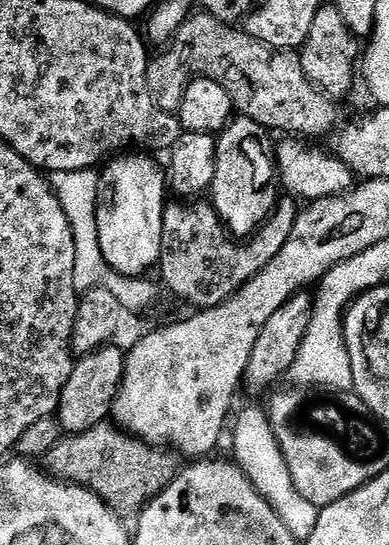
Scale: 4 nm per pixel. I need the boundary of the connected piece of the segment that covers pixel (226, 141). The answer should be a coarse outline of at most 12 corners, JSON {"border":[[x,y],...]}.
{"border":[[236,114],[215,136],[209,202],[250,238],[281,199],[268,129]]}

